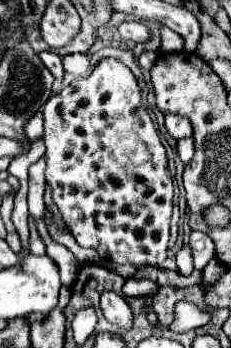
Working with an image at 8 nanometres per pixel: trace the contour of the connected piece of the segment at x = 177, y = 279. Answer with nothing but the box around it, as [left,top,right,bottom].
[134,265,202,287]

